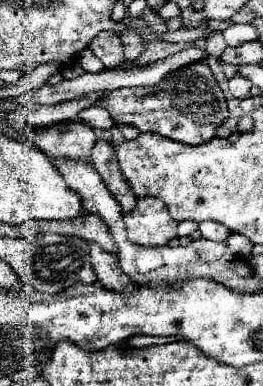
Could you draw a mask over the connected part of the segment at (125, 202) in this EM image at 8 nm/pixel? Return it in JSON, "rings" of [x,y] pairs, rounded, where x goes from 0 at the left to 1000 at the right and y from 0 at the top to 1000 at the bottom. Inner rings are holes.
{"rings":[[[365,370],[350,386],[350,427],[365,448],[403,474],[411,495],[441,510],[441,521],[464,536],[464,552],[494,552],[517,536],[517,510],[502,510],[502,490],[471,479],[471,464],[456,459],[456,438],[441,433],[433,386],[418,370]]]}

